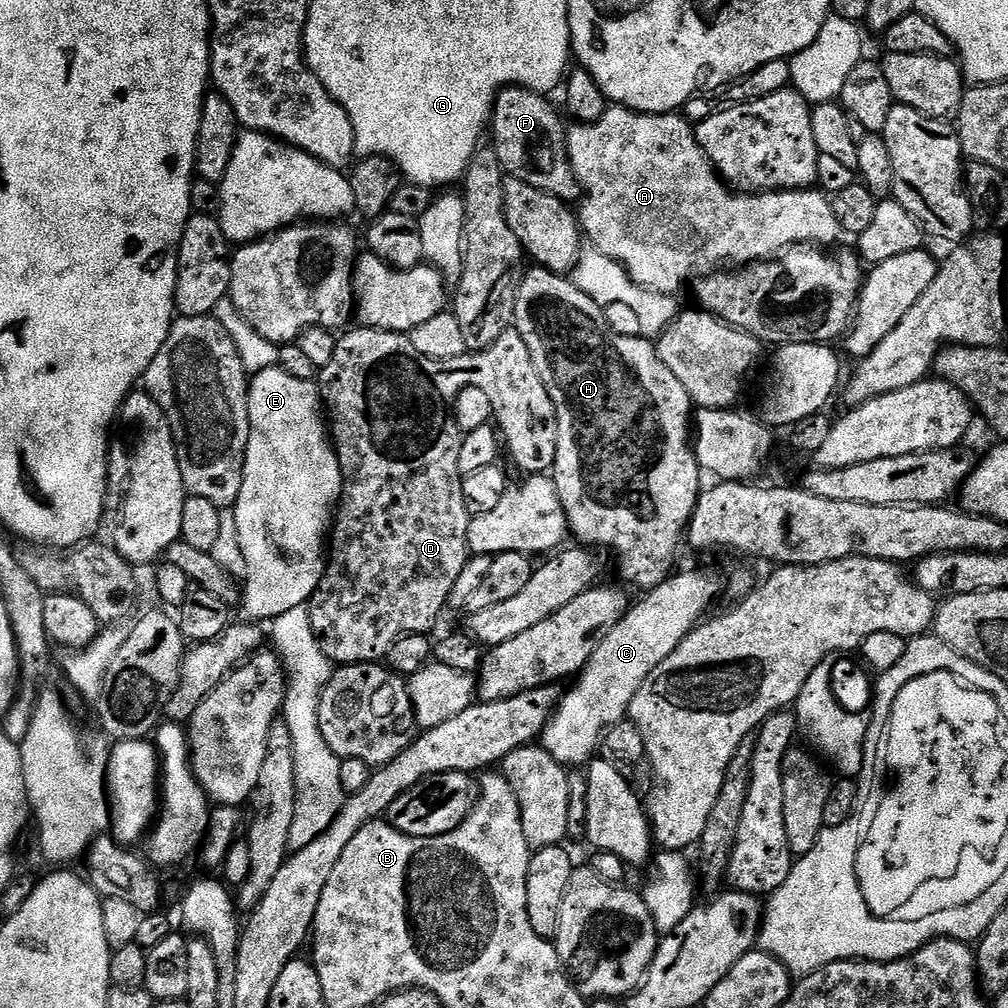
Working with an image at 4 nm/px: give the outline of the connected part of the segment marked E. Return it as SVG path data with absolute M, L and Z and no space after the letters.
M278 366L270 370L257 372L251 377L248 386L248 409L250 410L250 438L248 439L248 449L244 459L242 490L238 494L234 505L236 525L238 526L238 542L242 546L242 558L246 558L246 566L242 570L242 604L244 600L244 612L248 615L245 617L249 621L271 622L276 616L285 614L288 610L307 605L313 594L315 594L316 587L320 585L326 563L326 537L329 535L334 513L337 511L340 497L344 491L344 479L340 473L340 463L330 439L329 429L326 427L324 420L324 424L320 421L320 412L322 416L321 394L319 387L313 381L290 378L290 374L286 374Z

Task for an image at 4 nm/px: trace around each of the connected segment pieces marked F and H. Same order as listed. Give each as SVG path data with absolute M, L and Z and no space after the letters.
M504 88L496 95L496 105L492 107L490 121L491 147L495 149L498 162L508 176L518 178L538 190L542 190L551 196L557 196L565 202L576 202L581 199L582 189L578 178L572 169L572 163L568 157L568 133L566 124L560 121L558 113L552 109L552 104L547 95L532 92L529 88Z
M532 266L527 269L522 278L522 286L518 290L518 302L516 303L516 318L514 327L522 339L526 341L526 347L530 349L530 358L534 358L534 366L538 374L542 374L542 382L546 382L546 390L550 394L550 402L556 407L558 418L558 458L556 465L550 473L550 479L556 483L558 494L562 498L562 504L568 514L568 525L573 537L577 536L579 543L584 546L599 546L601 549L609 548L616 555L616 564L620 567L620 576L625 580L625 585L633 584L636 588L651 590L657 588L662 581L673 575L676 564L676 551L685 539L688 523L696 509L696 503L702 491L700 476L702 469L696 461L694 444L694 405L690 394L686 394L686 386L674 378L670 366L662 362L657 345L651 339L638 336L623 336L614 334L604 317L602 305L594 302L578 286L573 284L567 275L557 274Z

